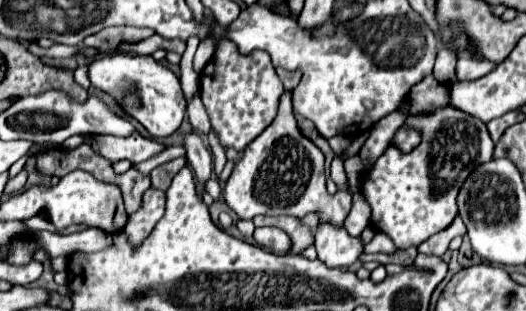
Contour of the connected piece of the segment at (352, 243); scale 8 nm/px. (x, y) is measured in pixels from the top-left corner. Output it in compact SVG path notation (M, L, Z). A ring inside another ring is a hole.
M319 224L315 230L317 258L331 268L351 266L363 252L361 238L353 238L345 228L331 224Z

